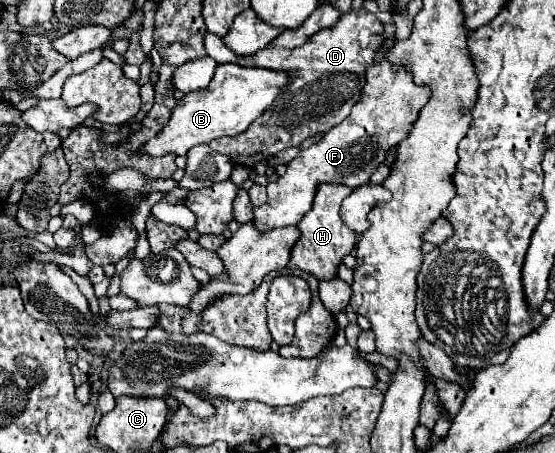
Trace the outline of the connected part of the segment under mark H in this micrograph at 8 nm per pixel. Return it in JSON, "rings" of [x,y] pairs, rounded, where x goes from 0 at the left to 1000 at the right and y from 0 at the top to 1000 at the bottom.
{"rings":[[[575,406],[571,428],[564,442],[564,459],[550,472],[542,494],[535,499],[542,521],[532,534],[524,552],[524,583],[546,600],[564,605],[575,618],[604,614],[607,583],[618,574],[622,561],[629,561],[643,534],[643,517],[622,499],[614,486],[614,446],[632,428],[632,415],[622,406]]]}

